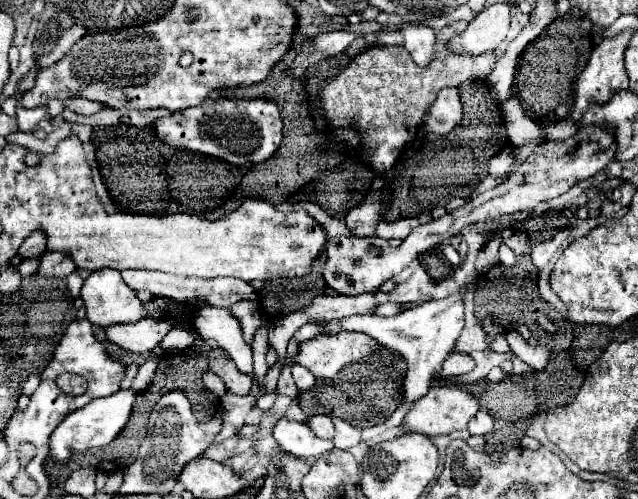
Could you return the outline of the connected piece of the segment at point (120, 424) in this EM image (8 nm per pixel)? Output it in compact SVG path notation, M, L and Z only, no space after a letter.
M120 388L118 392L114 392L114 396L96 398L92 402L88 402L84 408L66 416L66 420L62 420L62 424L50 436L50 454L56 456L56 460L60 464L68 464L74 452L86 452L90 448L108 446L130 420L134 396L136 396L136 390Z

